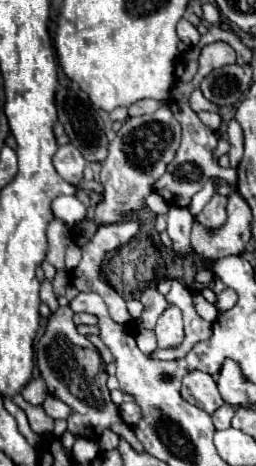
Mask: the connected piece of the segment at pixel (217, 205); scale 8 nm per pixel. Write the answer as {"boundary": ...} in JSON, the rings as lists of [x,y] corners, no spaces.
{"boundary":[[[214,193],[206,207],[196,217],[206,227],[220,227],[226,221],[226,197]]]}

